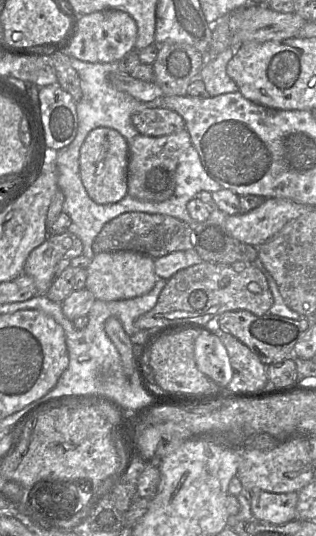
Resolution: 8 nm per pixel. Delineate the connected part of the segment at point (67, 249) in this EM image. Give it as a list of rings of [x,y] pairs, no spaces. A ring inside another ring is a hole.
[[[69,231],[49,235],[28,256],[24,273],[33,278],[38,294],[46,294],[54,281],[70,266],[72,259],[82,254],[82,241]]]

